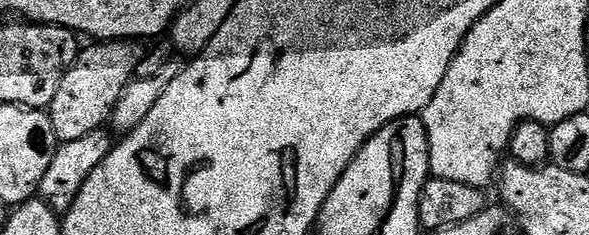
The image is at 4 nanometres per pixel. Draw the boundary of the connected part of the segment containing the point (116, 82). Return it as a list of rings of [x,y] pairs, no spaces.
[[[129,40],[103,41],[90,43],[83,48],[78,57],[68,67],[64,79],[60,79],[60,88],[56,91],[56,99],[52,99],[48,110],[52,119],[52,131],[56,131],[59,142],[80,139],[92,131],[103,128],[114,114],[120,95],[124,95],[124,87],[128,87],[134,77],[134,67],[140,57]]]

